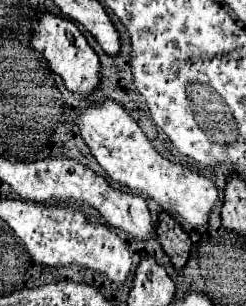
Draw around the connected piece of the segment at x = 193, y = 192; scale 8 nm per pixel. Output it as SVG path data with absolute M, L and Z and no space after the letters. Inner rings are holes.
M105 99L101 105L89 107L81 115L77 115L75 121L79 123L81 135L89 145L93 157L115 183L127 187L133 193L151 197L157 205L161 205L163 211L167 211L175 219L183 219L195 229L209 223L211 211L219 203L215 183L199 173L181 167L179 163L161 157L153 149L145 133L139 129L139 125L125 111L125 107Z

